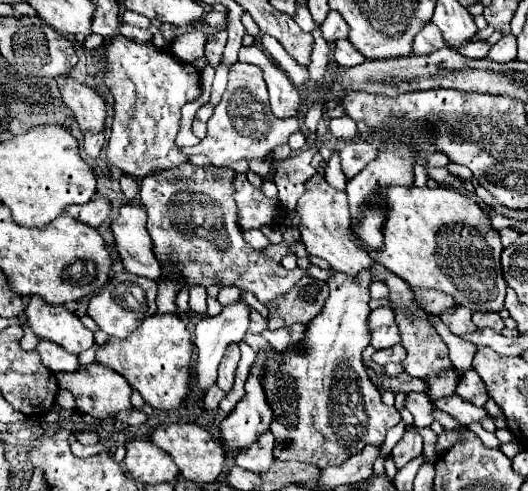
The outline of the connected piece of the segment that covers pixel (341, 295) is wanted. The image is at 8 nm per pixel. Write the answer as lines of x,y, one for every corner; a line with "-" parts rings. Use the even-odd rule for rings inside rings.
335,272
329,280
327,280
329,288
331,288
331,294
323,306
323,310
309,322
309,328
307,328
307,354
291,354
291,352
285,352
283,356
283,364
271,364
271,368
267,368
267,382
263,382
263,386
267,388
267,400
271,400
271,408
277,416
275,424
271,424
271,432
275,436
277,442
285,444
283,450
279,450
277,458
281,461
299,461
307,464
315,464
318,468
324,469
328,466
339,466
343,464
347,458
355,456
361,452
361,448
365,444
383,444
385,440
385,432
393,426
397,426
401,422
401,414
395,410
395,408
389,408
381,402
381,394
375,392
375,386
371,384
367,372
365,372
365,366
361,362
361,352
369,346
369,336
367,336
367,316
371,312
369,308
369,284
371,284
371,276
367,276
367,272
363,272
363,276
359,278
353,278
353,276
347,276
347,274
341,274
341,272

